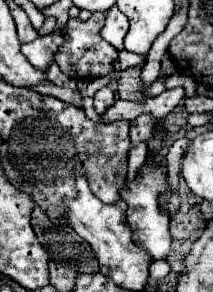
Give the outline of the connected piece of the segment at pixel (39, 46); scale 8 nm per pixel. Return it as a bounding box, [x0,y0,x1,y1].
[21,34,63,70]

